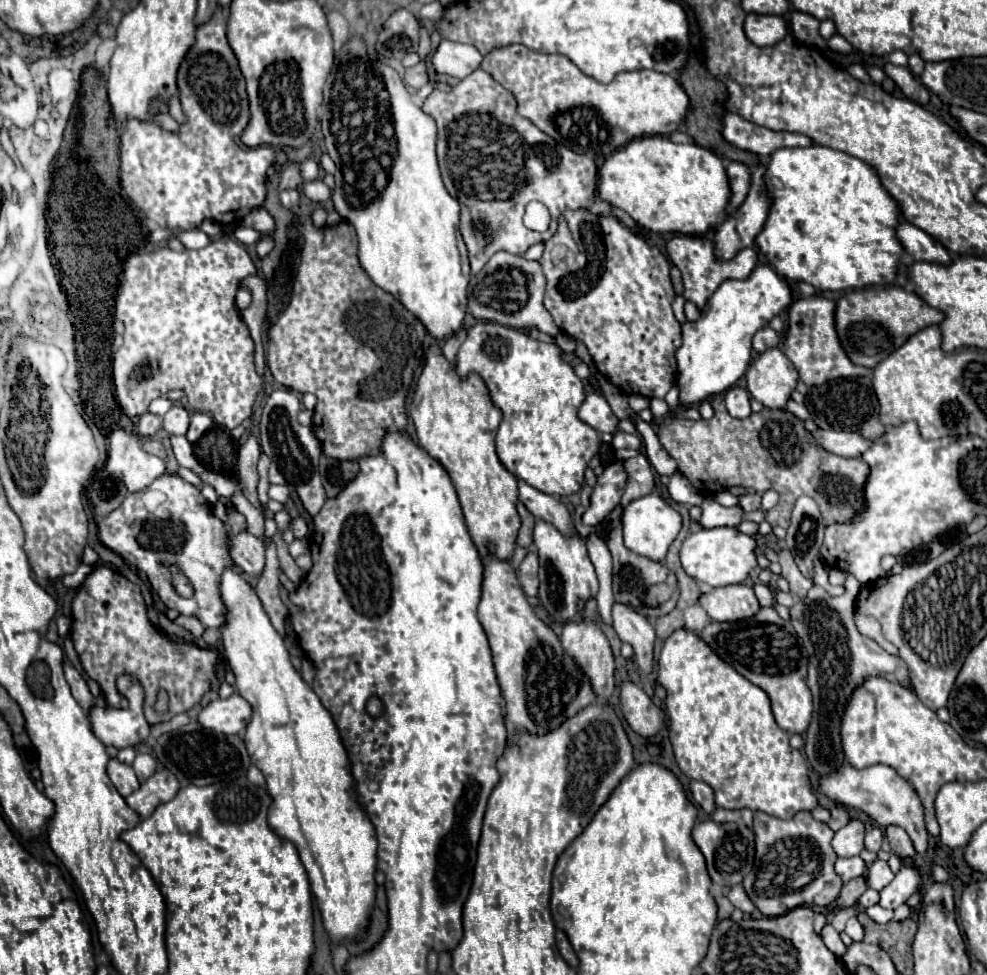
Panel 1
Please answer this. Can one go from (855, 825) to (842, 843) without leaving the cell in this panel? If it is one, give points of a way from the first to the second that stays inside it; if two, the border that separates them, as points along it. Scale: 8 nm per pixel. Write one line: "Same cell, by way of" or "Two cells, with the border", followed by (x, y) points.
Same cell, by way of (841, 838)

